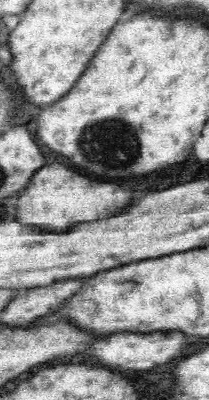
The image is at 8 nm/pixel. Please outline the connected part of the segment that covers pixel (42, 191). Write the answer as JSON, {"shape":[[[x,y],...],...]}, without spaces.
{"shape":[[[50,164],[34,173],[27,182],[26,188],[23,188],[22,194],[17,196],[20,196],[16,206],[18,224],[30,226],[44,234],[64,234],[76,224],[114,216],[116,212],[122,210],[128,192],[120,192],[112,184],[96,186],[94,182],[74,174],[66,166]]]}

